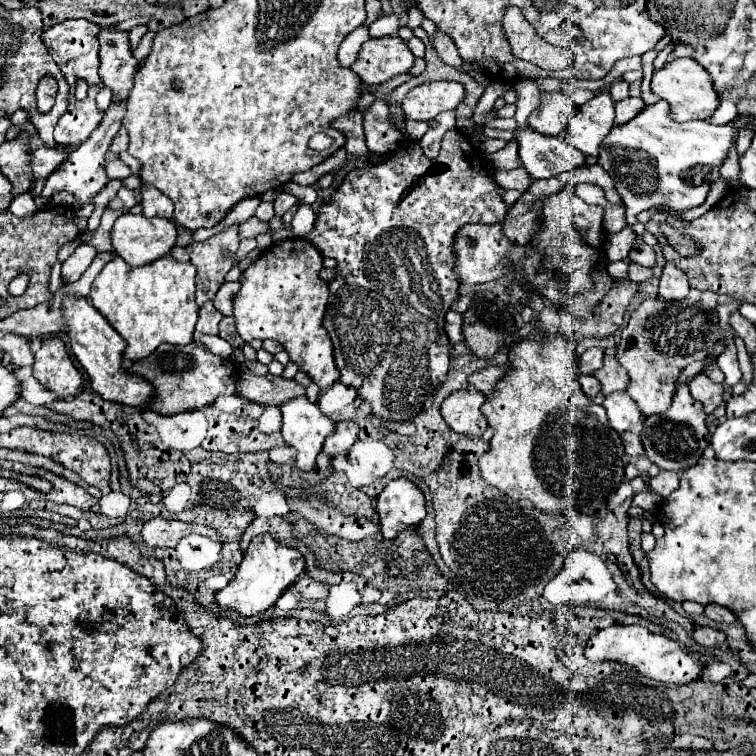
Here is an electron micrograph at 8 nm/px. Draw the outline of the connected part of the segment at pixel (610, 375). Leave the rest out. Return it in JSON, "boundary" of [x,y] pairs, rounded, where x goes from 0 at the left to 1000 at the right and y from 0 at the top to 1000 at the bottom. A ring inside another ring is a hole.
{"boundary":[[[799,463],[799,481],[794,489],[786,492],[786,497],[796,508],[796,524],[815,519],[815,516],[828,516],[831,511],[831,495],[815,476],[812,463]]]}

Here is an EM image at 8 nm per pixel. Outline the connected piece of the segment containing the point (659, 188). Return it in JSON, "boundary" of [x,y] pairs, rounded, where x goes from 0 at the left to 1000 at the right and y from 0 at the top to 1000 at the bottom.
{"boundary":[[[878,132],[849,143],[831,164],[812,167],[810,175],[794,190],[791,217],[810,233],[812,246],[828,275],[828,294],[836,299],[841,283],[886,272],[892,278],[907,278],[926,272],[934,265],[939,243],[952,233],[952,220],[976,183],[971,164],[942,167],[934,159],[892,161],[884,153],[884,138]]]}

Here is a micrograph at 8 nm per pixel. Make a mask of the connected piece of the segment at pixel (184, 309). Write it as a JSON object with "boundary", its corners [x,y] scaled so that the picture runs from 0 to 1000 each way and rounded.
{"boundary":[[[159,339],[146,344],[127,365],[119,386],[122,405],[135,413],[146,431],[169,452],[164,474],[185,476],[201,468],[212,455],[249,455],[262,423],[257,399],[259,354],[235,347],[228,339],[209,341],[193,352],[172,352]]]}

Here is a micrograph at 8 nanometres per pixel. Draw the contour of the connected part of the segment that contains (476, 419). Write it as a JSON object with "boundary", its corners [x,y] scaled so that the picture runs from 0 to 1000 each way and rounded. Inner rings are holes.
{"boundary":[[[603,516],[585,532],[582,548],[601,571],[638,577],[646,563],[640,548],[635,545],[640,526],[643,524],[630,516]]]}

